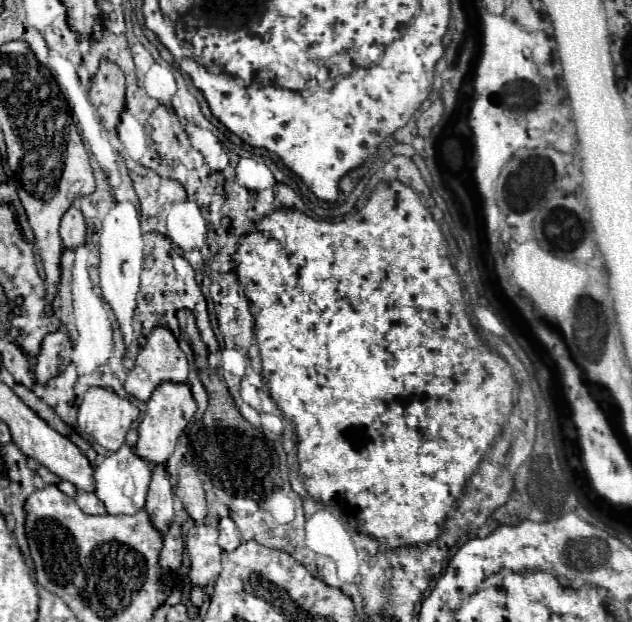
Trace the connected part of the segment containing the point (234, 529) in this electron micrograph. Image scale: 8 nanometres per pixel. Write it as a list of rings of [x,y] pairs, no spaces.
[[[222,518],[218,524],[220,530],[220,548],[222,550],[236,550],[242,544],[242,534],[238,530],[238,526],[232,522],[232,518]]]

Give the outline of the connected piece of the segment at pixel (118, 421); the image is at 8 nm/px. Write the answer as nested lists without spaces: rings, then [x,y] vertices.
[[[90,388],[84,394],[80,408],[78,408],[78,430],[84,432],[94,442],[98,442],[100,446],[104,446],[106,450],[116,452],[126,442],[126,434],[128,434],[132,422],[138,418],[138,414],[140,414],[140,410],[128,398],[120,398],[114,390]]]

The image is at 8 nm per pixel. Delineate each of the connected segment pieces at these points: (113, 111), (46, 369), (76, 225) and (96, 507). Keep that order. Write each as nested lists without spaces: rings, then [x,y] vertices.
[[[100,60],[98,72],[90,84],[90,100],[102,116],[106,130],[116,130],[124,102],[124,72],[110,60]]]
[[[68,330],[50,332],[42,340],[36,360],[38,362],[34,368],[34,376],[38,380],[38,386],[44,386],[44,382],[48,382],[48,378],[54,378],[56,374],[62,374],[72,362],[72,340]]]
[[[72,206],[62,222],[60,222],[60,236],[62,236],[62,244],[66,250],[76,250],[78,246],[84,244],[86,238],[86,222],[82,212],[78,210],[78,206]]]
[[[78,492],[74,498],[84,514],[106,514],[104,504],[96,498],[94,492]]]

